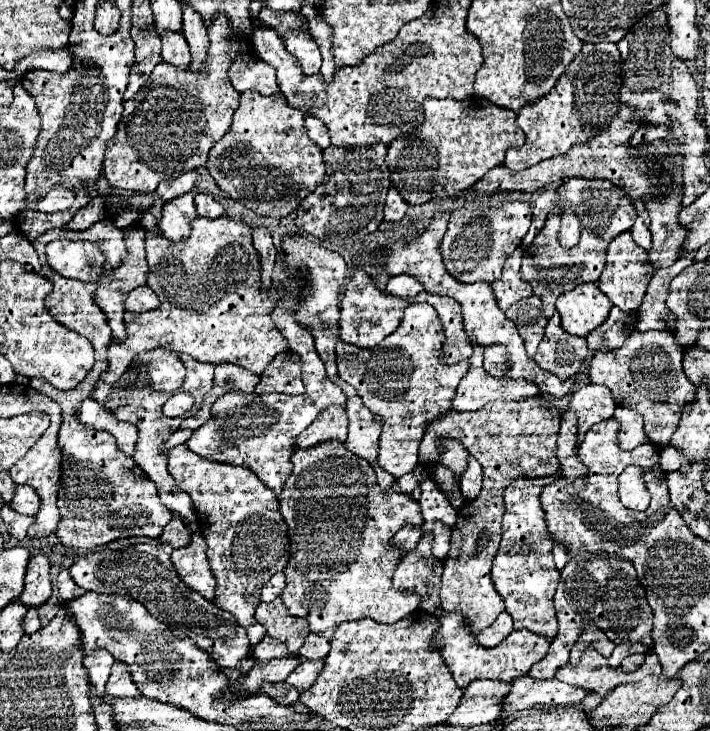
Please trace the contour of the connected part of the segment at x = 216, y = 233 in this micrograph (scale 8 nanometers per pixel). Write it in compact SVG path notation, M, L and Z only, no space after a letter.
M197 217L191 223L191 237L187 241L173 243L161 235L147 233L145 251L147 251L145 259L149 265L147 285L157 293L161 305L143 315L125 315L127 341L125 343L113 341L109 347L109 369L103 373L103 377L95 387L97 403L105 403L107 395L111 393L111 387L127 371L135 355L139 355L141 351L151 351L155 347L165 347L175 353L187 353L203 363L213 363L213 365L235 363L257 375L263 373L263 369L277 353L289 349L285 337L279 333L279 329L269 317L277 301L285 299L285 295L273 287L267 291L259 289L259 281L261 281L259 253L255 253L255 247L251 243L251 227L245 221L231 217L219 217L219 219Z

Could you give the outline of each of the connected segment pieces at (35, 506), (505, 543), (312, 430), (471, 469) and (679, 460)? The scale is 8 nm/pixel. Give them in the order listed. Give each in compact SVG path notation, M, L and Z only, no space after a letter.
M19 485L15 495L13 495L11 509L15 509L21 515L35 517L35 513L39 511L39 497L37 497L37 493L29 485Z
M555 477L545 479L517 479L505 493L505 515L501 547L493 559L491 579L505 601L505 611L513 617L515 629L527 629L535 635L555 639L557 637L557 617L553 609L553 595L559 583L559 571L553 563L553 541L545 529L543 509L539 503L541 489L555 481Z
M331 405L329 409L321 411L317 419L311 423L309 429L305 429L299 439L295 439L295 449L307 449L317 445L319 441L327 439L341 439L345 441L348 433L348 418L345 407Z
M469 457L469 465L461 481L461 493L467 501L471 501L479 495L479 489L481 489L481 465L475 457Z
M667 445L663 449L663 453L659 455L659 467L665 471L665 473L671 473L671 471L677 471L681 469L683 465L689 465L687 457L683 453L679 453L679 449L673 449L671 445Z

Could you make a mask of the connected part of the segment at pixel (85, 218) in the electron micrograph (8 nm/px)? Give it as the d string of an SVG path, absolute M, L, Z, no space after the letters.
M95 197L95 205L87 205L83 207L75 217L73 221L67 225L67 229L71 231L85 231L89 229L93 223L105 219L107 213L105 213L105 207L103 207L103 199L101 197Z

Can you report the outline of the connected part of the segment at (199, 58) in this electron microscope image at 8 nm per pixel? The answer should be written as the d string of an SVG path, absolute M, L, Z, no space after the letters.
M183 5L183 35L189 43L191 65L195 71L199 71L203 67L203 59L207 59L209 37L201 15L195 13L189 5Z

